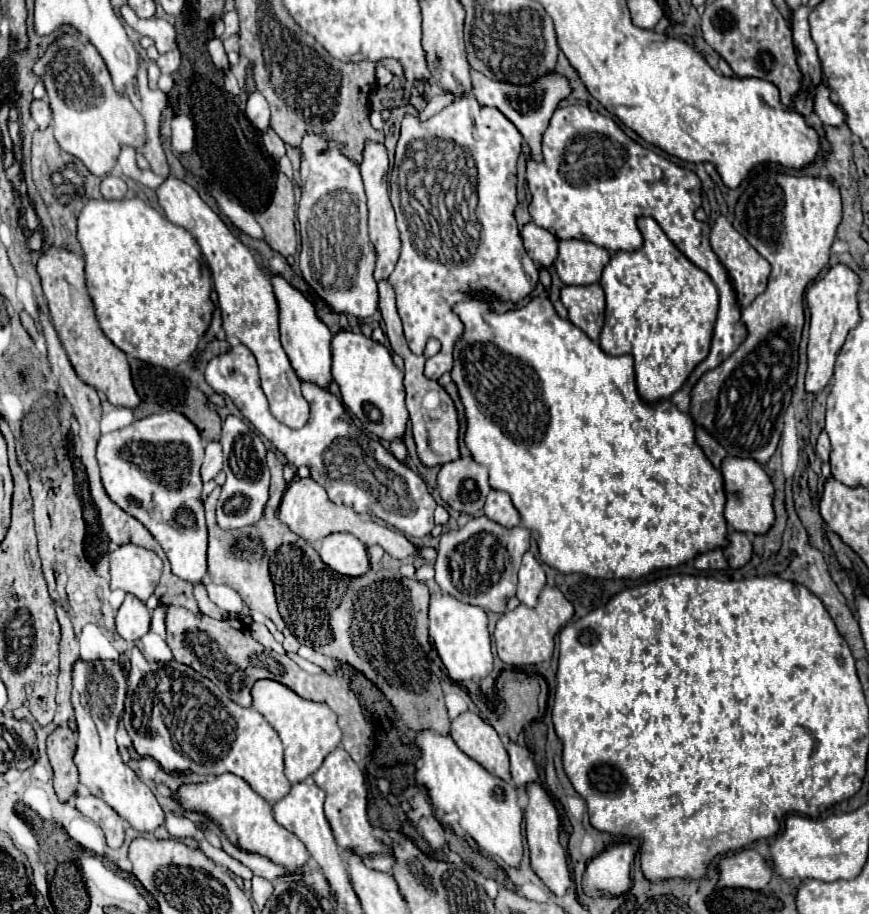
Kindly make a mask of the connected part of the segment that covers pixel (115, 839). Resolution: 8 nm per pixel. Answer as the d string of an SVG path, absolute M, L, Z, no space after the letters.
M80 790L74 796L74 806L84 816L88 816L90 820L94 820L102 828L102 832L106 834L106 840L108 840L110 848L122 846L122 842L124 842L122 820L120 820L120 816L106 802L102 802L102 798L98 798L98 796L90 794L90 792Z

